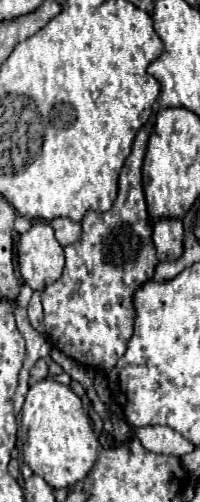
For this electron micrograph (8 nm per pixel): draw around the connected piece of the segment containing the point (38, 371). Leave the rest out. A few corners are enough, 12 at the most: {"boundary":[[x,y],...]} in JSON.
{"boundary":[[38,360],[30,370],[29,385],[48,378],[48,366]]}

